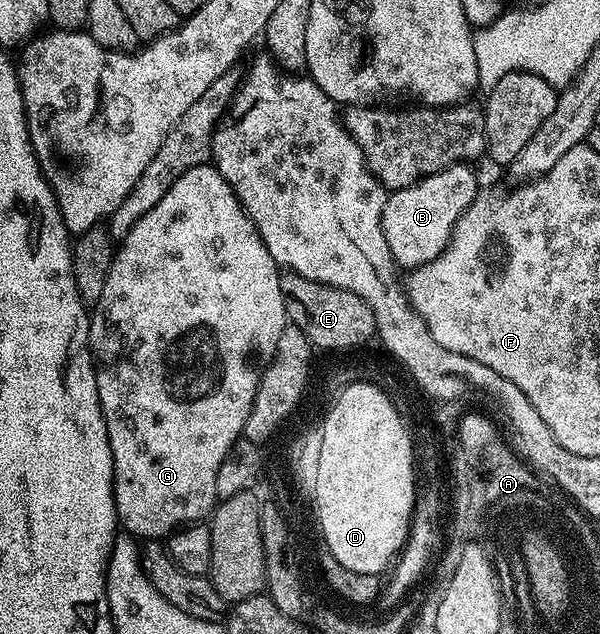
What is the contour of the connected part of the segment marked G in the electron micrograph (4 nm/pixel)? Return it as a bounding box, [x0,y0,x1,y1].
[89,162,287,540]

